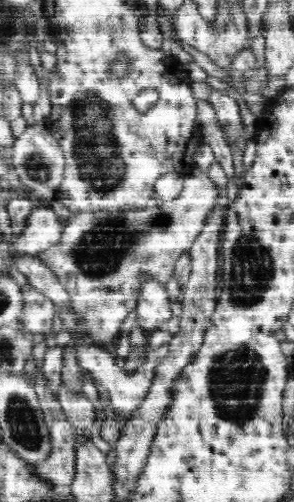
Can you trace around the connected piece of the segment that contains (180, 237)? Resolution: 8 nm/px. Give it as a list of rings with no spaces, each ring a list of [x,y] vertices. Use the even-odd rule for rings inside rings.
[[[193,170],[184,177],[185,188],[181,196],[175,200],[165,202],[159,208],[143,208],[135,212],[97,212],[97,214],[73,214],[69,222],[65,222],[58,244],[45,250],[36,257],[46,264],[52,274],[56,274],[63,288],[71,297],[74,312],[82,314],[82,329],[85,338],[97,347],[110,349],[111,342],[121,332],[121,322],[135,310],[137,306],[138,290],[145,274],[156,279],[163,286],[171,282],[174,276],[177,260],[190,251],[194,240],[205,226],[205,219],[213,209],[217,208],[217,201],[221,200],[215,183],[211,182],[206,171]]]

